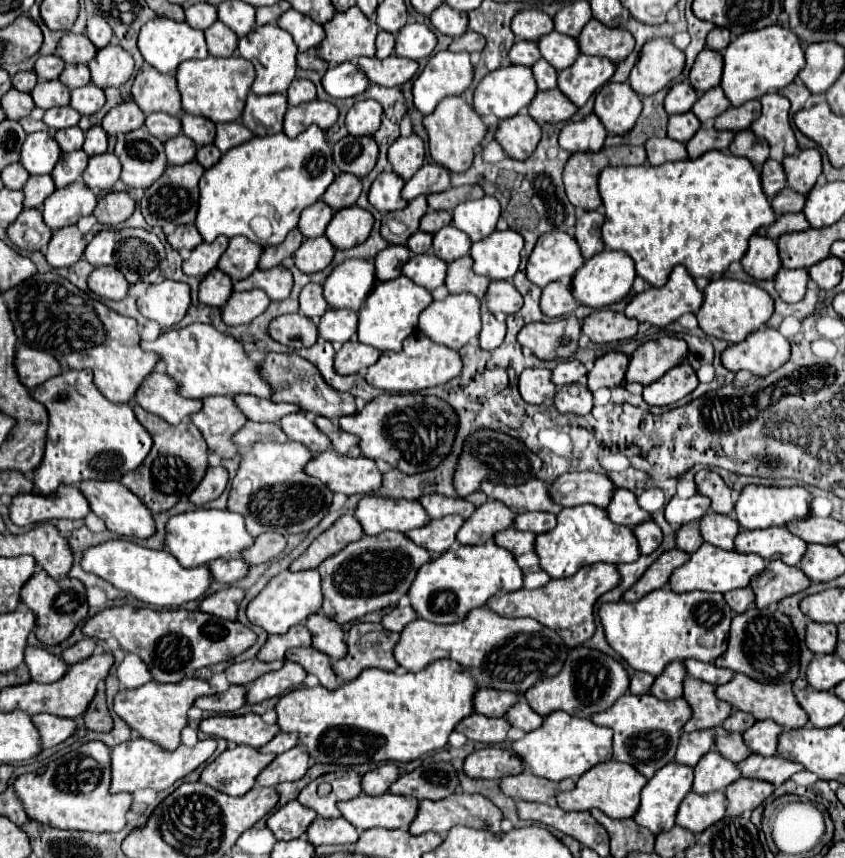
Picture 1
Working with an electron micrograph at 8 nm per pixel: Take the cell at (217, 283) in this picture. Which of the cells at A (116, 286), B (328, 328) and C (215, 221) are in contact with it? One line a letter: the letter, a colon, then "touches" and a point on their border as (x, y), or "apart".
A: apart
B: apart
C: apart

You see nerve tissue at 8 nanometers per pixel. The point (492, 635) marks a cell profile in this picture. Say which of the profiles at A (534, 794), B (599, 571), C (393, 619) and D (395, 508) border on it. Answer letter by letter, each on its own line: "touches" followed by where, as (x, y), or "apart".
A: apart
B: touches (531, 618)
C: touches (407, 623)
D: apart

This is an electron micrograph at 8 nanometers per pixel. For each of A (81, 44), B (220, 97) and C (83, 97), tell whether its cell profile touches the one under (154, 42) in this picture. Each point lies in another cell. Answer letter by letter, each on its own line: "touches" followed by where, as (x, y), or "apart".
A: apart
B: touches (188, 60)
C: apart

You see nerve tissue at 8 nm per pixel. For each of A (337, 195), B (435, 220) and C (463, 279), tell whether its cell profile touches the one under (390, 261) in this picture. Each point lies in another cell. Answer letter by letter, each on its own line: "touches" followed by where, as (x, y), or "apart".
A: apart
B: apart
C: apart

